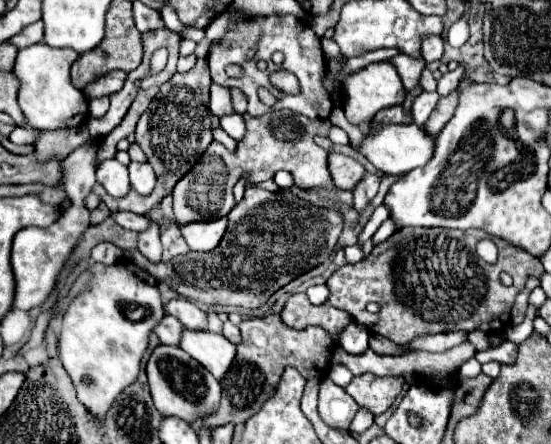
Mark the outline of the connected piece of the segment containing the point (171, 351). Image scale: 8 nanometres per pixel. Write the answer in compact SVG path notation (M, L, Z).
M168 345L156 347L148 359L146 375L154 405L162 417L178 417L186 423L194 423L196 419L214 413L216 407L220 405L222 399L220 383L212 377L208 369L204 369L196 359L192 359L180 347L168 347Z

